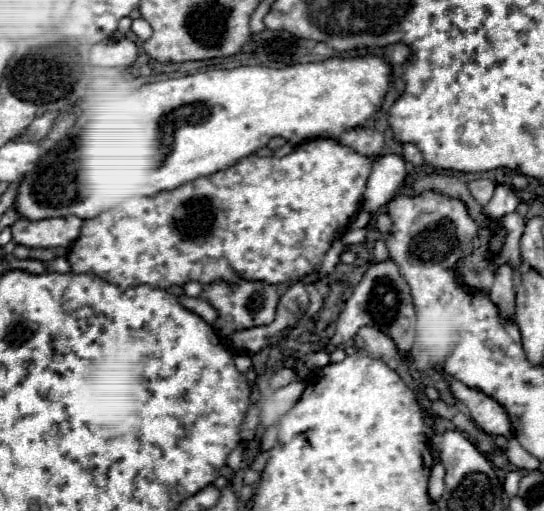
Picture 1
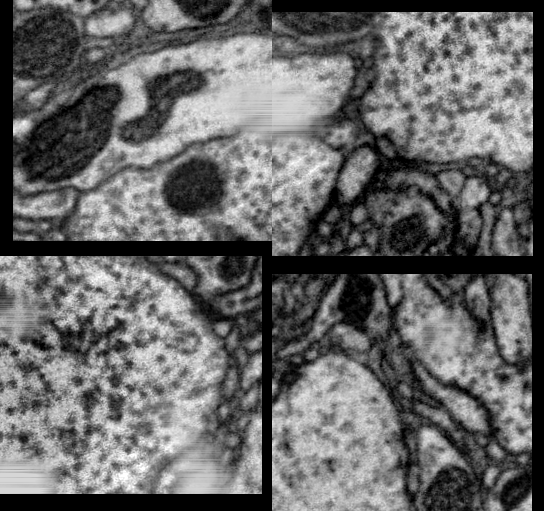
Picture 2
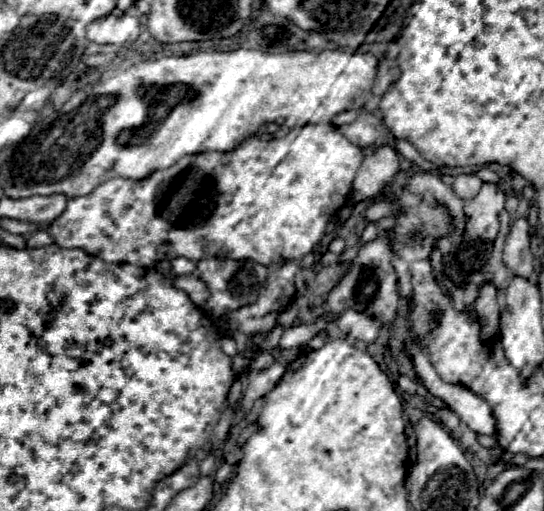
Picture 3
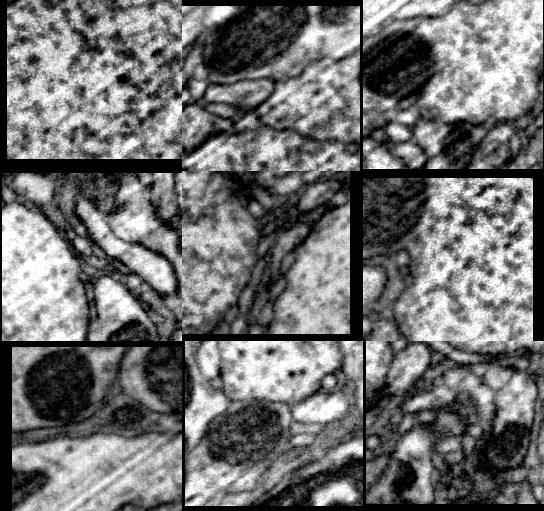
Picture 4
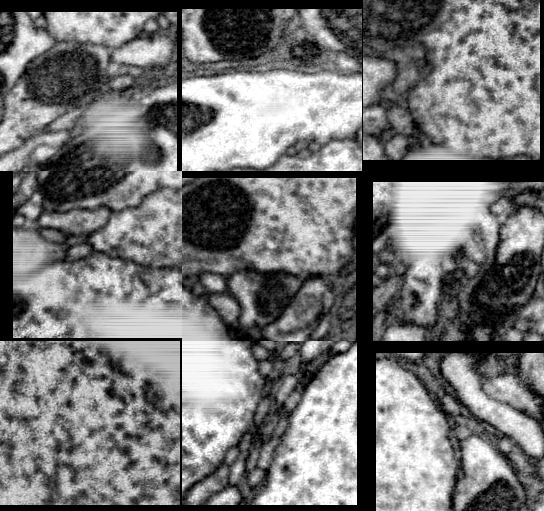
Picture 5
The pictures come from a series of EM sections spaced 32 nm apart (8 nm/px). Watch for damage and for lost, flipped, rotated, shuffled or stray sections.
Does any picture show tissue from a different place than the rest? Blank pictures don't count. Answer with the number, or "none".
none

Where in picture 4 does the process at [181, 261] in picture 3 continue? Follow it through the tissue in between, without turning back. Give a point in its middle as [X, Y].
[398, 133]

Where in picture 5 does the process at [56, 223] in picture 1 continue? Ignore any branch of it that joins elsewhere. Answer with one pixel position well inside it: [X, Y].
[73, 223]

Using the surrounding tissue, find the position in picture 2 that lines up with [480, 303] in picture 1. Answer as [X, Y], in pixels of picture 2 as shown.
[455, 300]

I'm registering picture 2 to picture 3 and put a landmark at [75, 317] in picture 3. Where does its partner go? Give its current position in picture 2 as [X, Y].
[68, 310]

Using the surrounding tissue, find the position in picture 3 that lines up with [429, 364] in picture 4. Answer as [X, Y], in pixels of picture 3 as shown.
[397, 171]

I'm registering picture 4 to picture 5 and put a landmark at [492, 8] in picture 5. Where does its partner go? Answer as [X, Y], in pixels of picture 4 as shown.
[474, 214]

